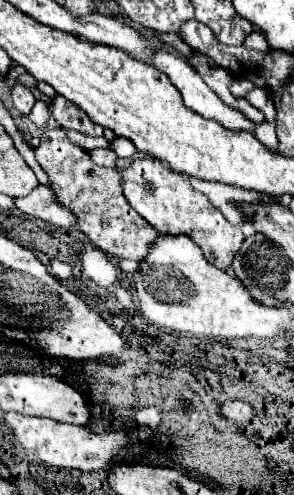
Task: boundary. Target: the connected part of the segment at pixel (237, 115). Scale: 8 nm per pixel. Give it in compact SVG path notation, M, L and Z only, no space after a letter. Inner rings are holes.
M157 50L155 56L151 58L151 64L169 76L169 80L173 82L173 86L181 92L183 102L185 102L187 108L199 112L201 116L205 116L205 118L209 118L209 120L217 120L219 124L223 124L223 126L229 128L229 130L245 130L245 132L251 132L251 130L253 130L253 122L249 122L239 110L235 110L235 108L223 104L223 100L203 82L203 78L201 78L181 56L173 56L173 54L169 54L169 52Z

